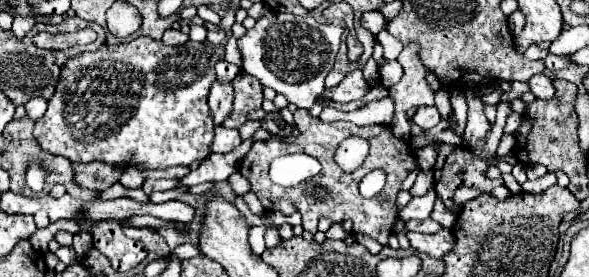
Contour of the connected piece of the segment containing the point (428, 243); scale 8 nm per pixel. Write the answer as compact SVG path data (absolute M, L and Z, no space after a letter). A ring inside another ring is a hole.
M443 228L437 234L407 232L407 238L409 238L413 250L417 250L421 254L427 254L431 258L443 258L455 246L455 236L449 228Z

